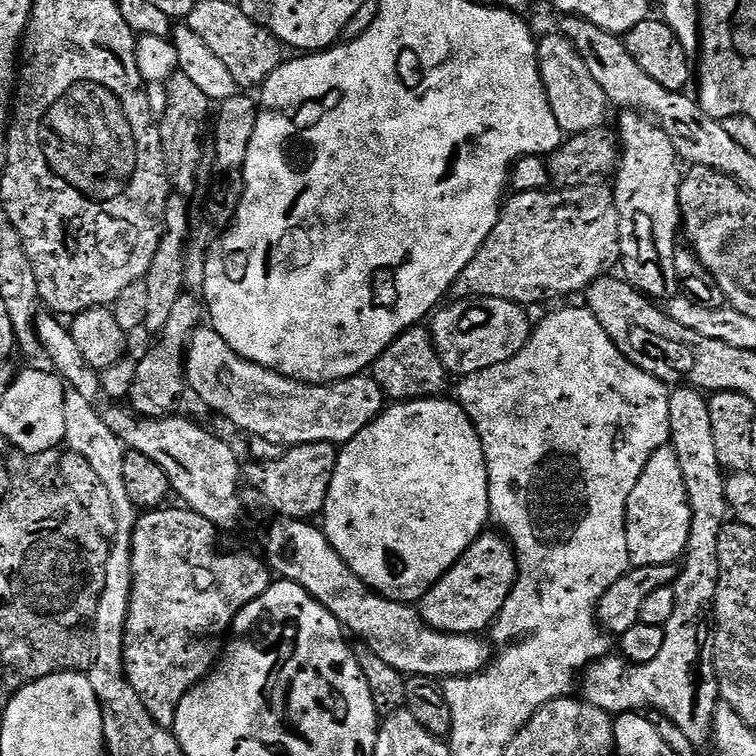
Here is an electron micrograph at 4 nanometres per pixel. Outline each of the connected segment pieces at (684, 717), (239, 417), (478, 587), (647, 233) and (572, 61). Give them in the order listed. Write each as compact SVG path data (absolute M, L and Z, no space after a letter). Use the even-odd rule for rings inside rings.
M676 386L669 391L668 401L670 402L670 447L677 455L678 463L682 468L682 479L686 482L686 494L690 502L692 517L690 518L688 546L682 557L682 567L677 571L676 580L671 587L674 590L674 614L670 614L670 622L664 625L666 642L662 642L662 651L654 657L654 662L629 664L623 658L595 660L593 664L584 669L579 677L578 692L585 704L593 704L598 710L609 714L623 714L630 711L643 713L645 710L660 712L670 722L674 722L674 726L682 729L682 734L690 738L692 745L700 746L700 744L707 745L711 741L714 714L721 703L716 663L712 661L712 633L714 631L714 605L720 577L718 538L722 534L730 513L724 485L726 473L718 462L718 453L714 447L714 434L710 427L708 396L699 388Z
M201 326L188 340L186 384L212 412L221 412L236 428L249 437L266 438L266 442L295 446L326 442L349 444L386 407L386 397L371 375L361 374L335 384L305 384L274 370L242 358L218 334L215 327Z
M496 530L485 531L464 551L455 566L420 599L418 602L420 617L429 628L446 634L475 636L487 633L496 623L496 615L500 613L502 606L506 606L506 598L510 598L510 590L515 581L516 554L512 551L507 536Z
M636 110L623 113L618 127L620 162L614 173L618 234L623 279L644 296L667 302L677 295L676 236L681 235L680 181L682 164L670 138L649 117Z
M552 30L549 36L539 37L536 57L544 93L550 102L550 110L554 110L554 118L558 118L560 129L566 134L575 134L601 127L605 123L604 115L610 112L608 99L602 94L602 86L594 82L586 62L582 62L572 43L559 31Z

